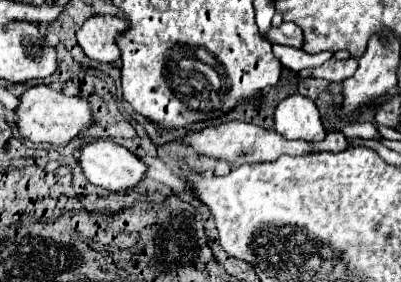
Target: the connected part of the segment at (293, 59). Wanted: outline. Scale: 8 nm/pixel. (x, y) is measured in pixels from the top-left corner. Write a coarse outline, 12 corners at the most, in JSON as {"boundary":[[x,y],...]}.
{"boundary":[[274,44],[282,66],[294,72],[316,68],[334,56]]}

